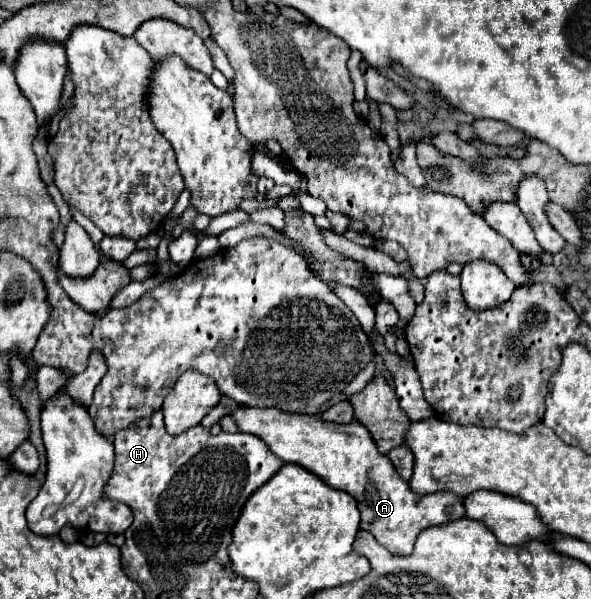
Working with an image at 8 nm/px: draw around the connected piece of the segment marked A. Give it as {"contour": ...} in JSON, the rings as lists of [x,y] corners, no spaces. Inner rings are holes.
{"contour":[[[239,407],[233,413],[239,431],[261,437],[273,453],[295,465],[305,465],[307,471],[317,475],[333,489],[341,489],[357,499],[361,511],[361,529],[369,531],[383,547],[393,555],[413,553],[417,535],[433,525],[451,523],[465,517],[463,497],[449,491],[437,491],[431,495],[417,495],[399,477],[391,461],[377,451],[369,431],[353,421],[349,425],[327,423],[315,415],[283,413],[279,409],[255,409]]]}

